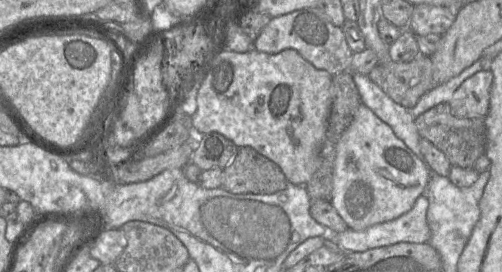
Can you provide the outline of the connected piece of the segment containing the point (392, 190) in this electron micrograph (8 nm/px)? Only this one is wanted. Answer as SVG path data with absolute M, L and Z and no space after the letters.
M361 103L336 146L330 203L348 228L361 231L372 225L396 219L408 212L416 199L426 192L431 174L426 162L399 139L388 124Z

